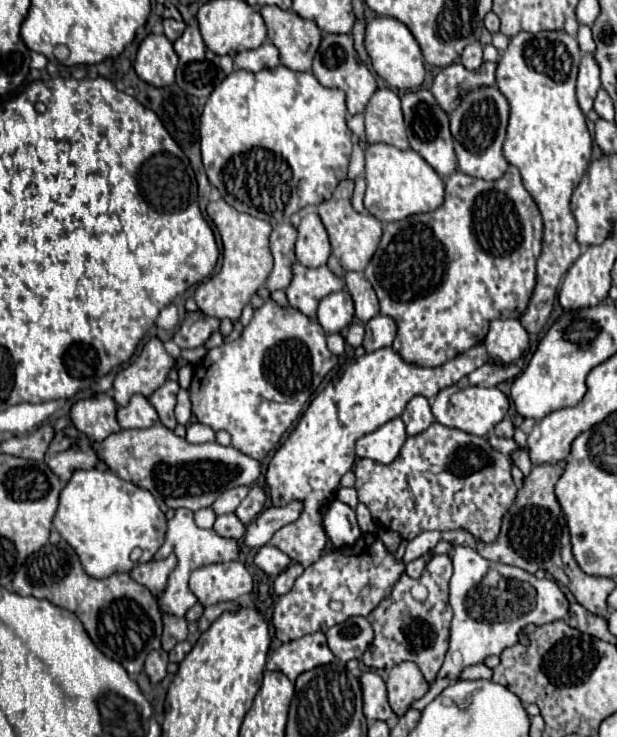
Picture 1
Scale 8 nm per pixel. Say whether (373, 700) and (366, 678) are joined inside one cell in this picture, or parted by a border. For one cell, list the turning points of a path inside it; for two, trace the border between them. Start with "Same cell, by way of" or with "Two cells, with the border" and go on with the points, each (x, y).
Same cell, by way of (369, 691)

